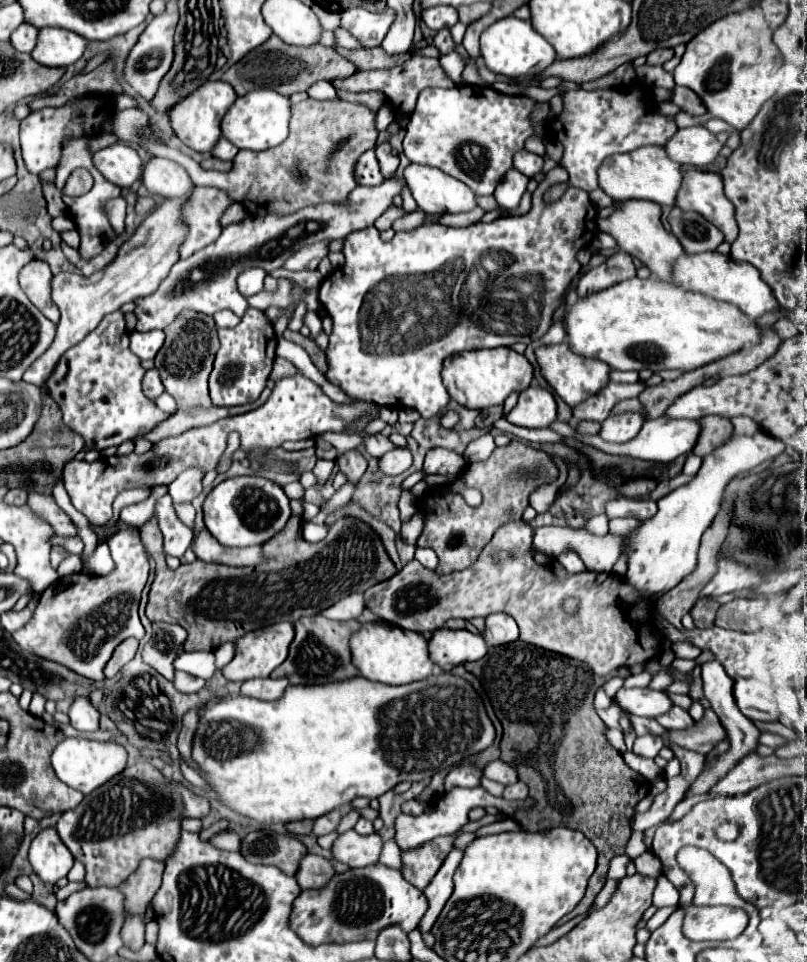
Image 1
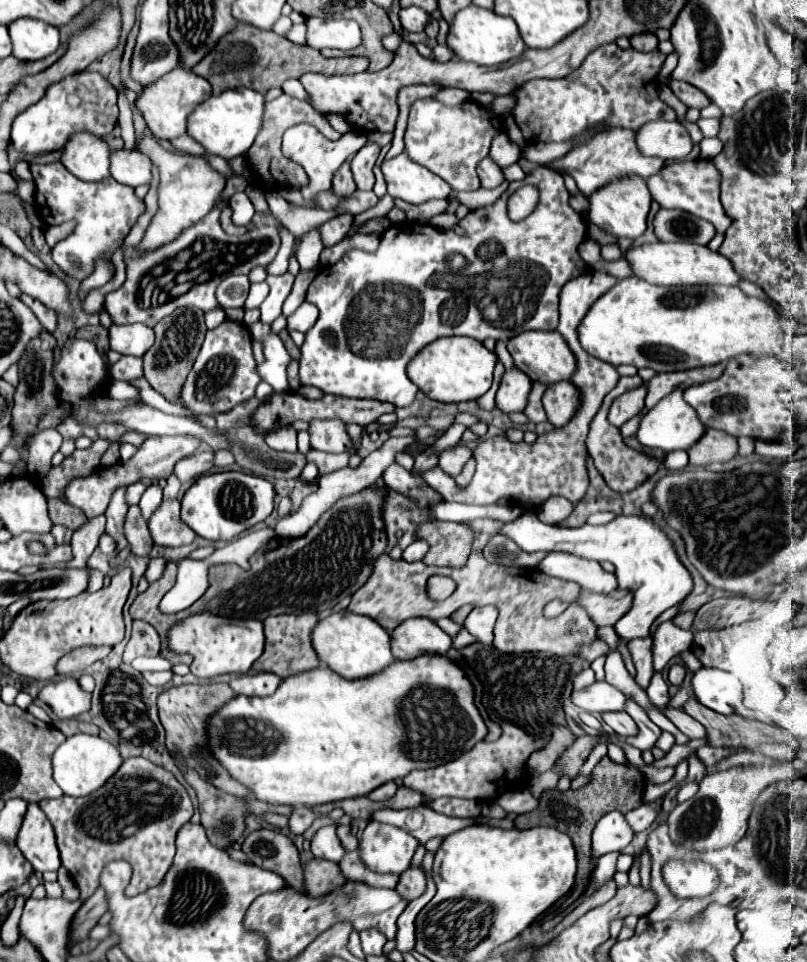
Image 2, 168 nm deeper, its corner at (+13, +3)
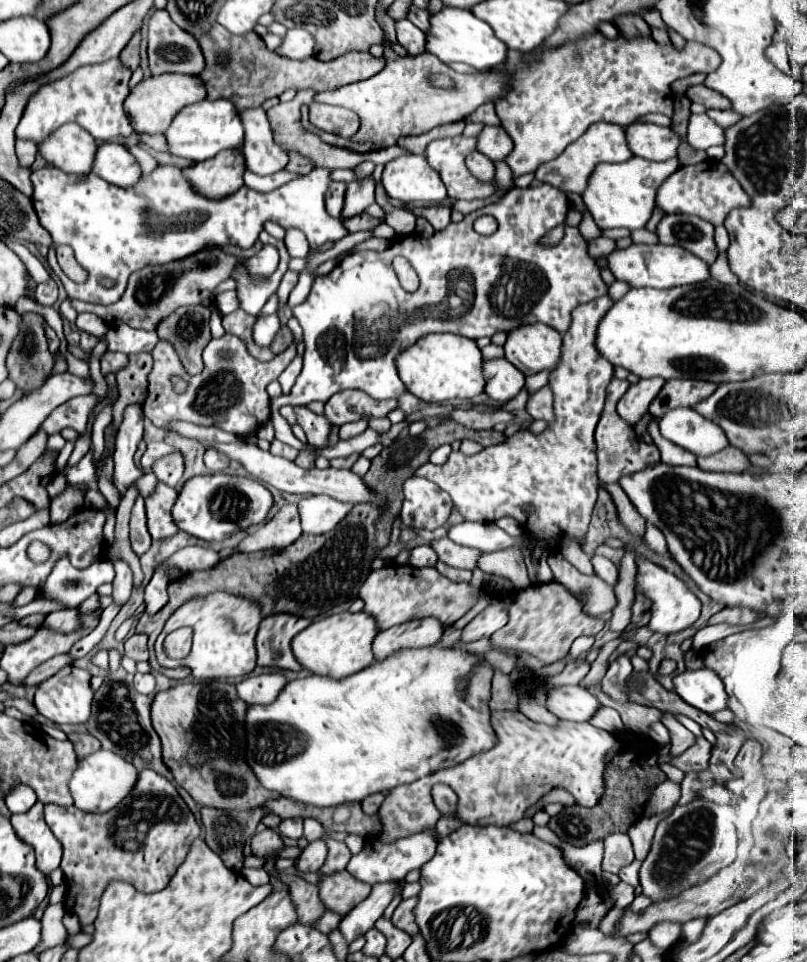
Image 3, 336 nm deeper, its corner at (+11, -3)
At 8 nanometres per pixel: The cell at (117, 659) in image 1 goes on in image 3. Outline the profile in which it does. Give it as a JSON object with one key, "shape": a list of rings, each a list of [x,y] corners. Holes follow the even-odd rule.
{"shape":[[[59,654],[59,656],[53,656],[51,660],[43,662],[39,668],[35,668],[27,680],[25,680],[25,686],[33,686],[33,684],[41,684],[43,680],[51,678],[55,672],[59,672],[61,668],[65,668],[67,664],[73,664],[75,658],[71,658],[69,654]]]}

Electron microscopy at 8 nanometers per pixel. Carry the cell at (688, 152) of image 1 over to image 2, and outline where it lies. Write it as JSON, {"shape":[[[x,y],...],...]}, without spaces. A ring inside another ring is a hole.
{"shape":[[[665,120],[643,124],[635,132],[635,140],[637,148],[645,156],[657,156],[665,160],[683,160],[693,148],[687,130],[679,122]]]}

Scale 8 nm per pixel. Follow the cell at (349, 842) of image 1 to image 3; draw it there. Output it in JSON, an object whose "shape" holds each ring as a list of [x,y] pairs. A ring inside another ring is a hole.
{"shape":[[[315,840],[301,852],[301,856],[295,860],[295,866],[301,872],[317,872],[325,864],[325,858],[327,858],[325,840]]]}

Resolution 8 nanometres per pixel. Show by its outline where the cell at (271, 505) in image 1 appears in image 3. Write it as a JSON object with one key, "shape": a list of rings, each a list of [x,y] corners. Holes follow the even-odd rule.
{"shape":[[[209,474],[195,476],[185,482],[183,490],[177,496],[177,502],[173,504],[171,514],[175,524],[183,532],[207,542],[219,542],[237,532],[243,532],[253,524],[263,524],[271,506],[273,496],[261,482],[229,474]]]}

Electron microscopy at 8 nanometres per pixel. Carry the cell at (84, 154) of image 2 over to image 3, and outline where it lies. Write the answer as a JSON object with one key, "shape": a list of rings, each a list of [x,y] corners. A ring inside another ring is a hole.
{"shape":[[[65,124],[39,146],[47,162],[67,174],[89,174],[93,170],[97,142],[79,124]]]}

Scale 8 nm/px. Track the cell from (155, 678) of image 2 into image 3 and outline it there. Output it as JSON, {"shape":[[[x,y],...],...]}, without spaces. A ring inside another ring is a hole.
{"shape":[[[135,674],[135,690],[141,694],[155,692],[155,678],[153,674]]]}

